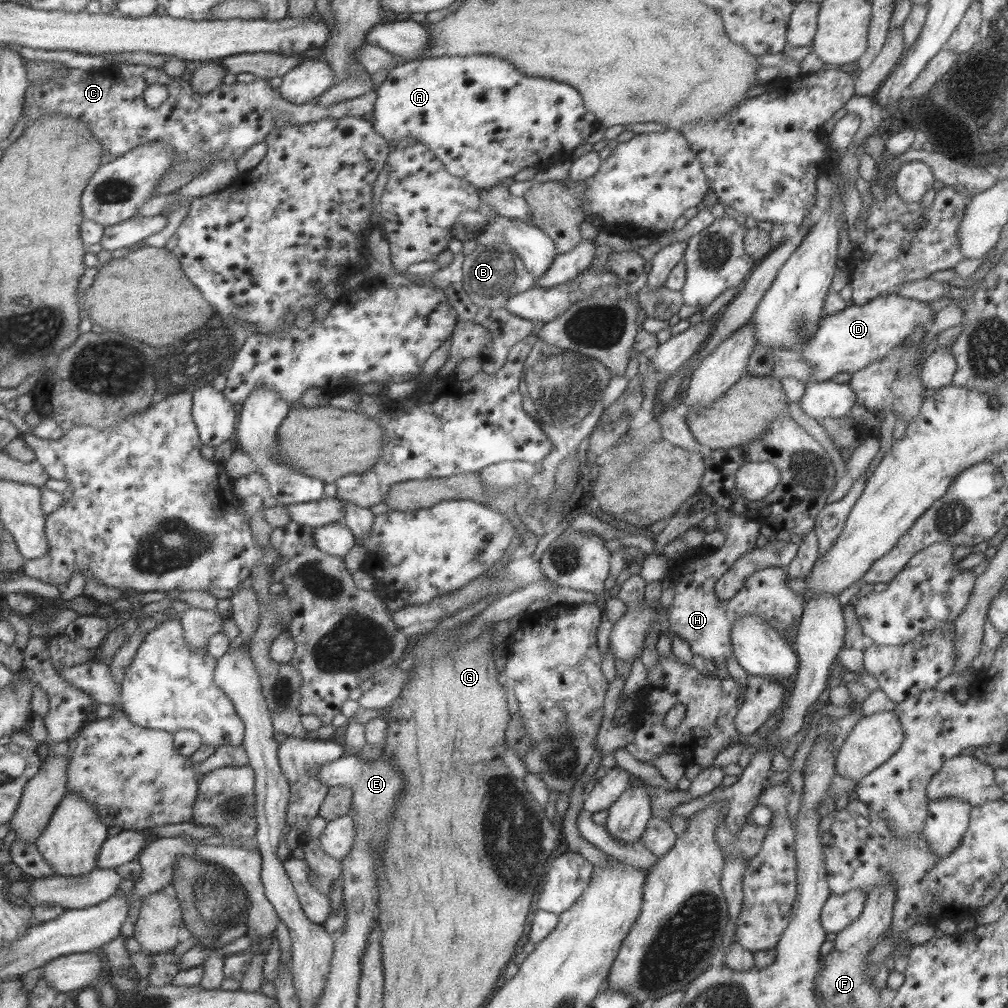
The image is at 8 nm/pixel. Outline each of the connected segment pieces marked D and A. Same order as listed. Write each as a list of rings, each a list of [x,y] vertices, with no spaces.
[[[894,292],[887,296],[879,296],[862,305],[851,305],[834,315],[825,314],[819,319],[816,331],[800,346],[798,350],[799,360],[811,365],[811,377],[816,382],[830,381],[839,372],[847,372],[851,375],[867,365],[881,362],[884,356],[892,351],[903,339],[909,338],[908,335],[915,328],[923,328],[925,332],[933,322],[935,313],[926,305],[927,302],[919,302],[910,298],[897,296]]]
[[[473,54],[399,61],[375,91],[372,125],[377,134],[387,141],[414,138],[425,144],[451,176],[478,189],[515,176],[522,168],[541,170],[570,159],[573,148],[585,143],[598,126],[594,114],[584,109],[581,95],[572,86],[544,76],[525,77],[496,56]]]

